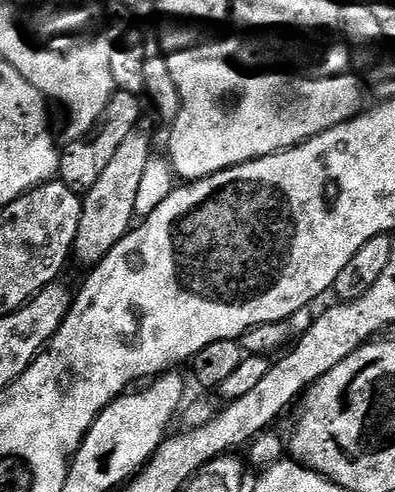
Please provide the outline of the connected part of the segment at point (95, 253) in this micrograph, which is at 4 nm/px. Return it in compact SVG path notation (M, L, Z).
M143 130L131 132L129 138L121 142L121 147L114 152L113 159L105 166L105 171L82 197L81 222L77 226L73 249L74 263L84 264L84 269L87 270L94 268L107 257L109 250L113 250L113 246L117 246L117 242L121 242L121 238L125 238L131 231L137 220L137 189L152 155L151 140Z

